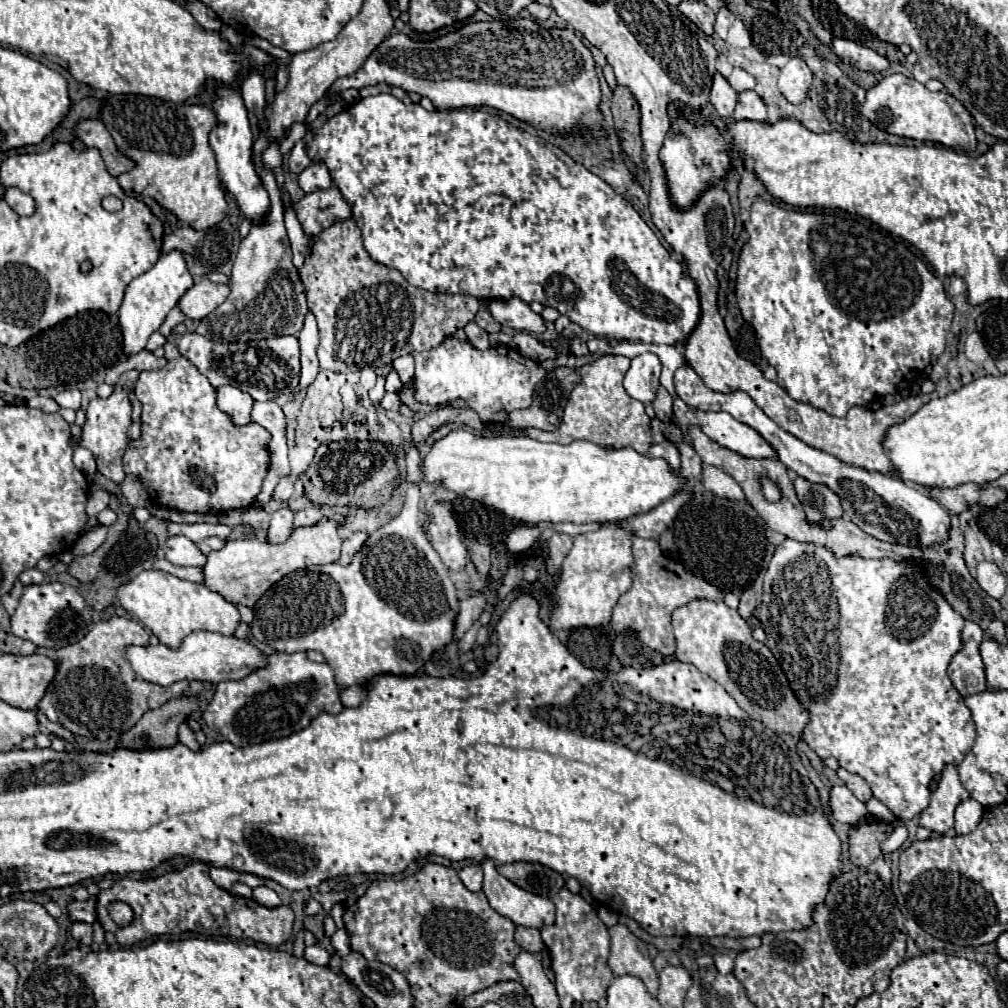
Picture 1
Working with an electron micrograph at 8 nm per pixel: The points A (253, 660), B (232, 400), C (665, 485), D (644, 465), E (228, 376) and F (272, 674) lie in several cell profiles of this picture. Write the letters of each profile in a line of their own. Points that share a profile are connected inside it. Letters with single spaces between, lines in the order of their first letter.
A
B
C D
E
F

